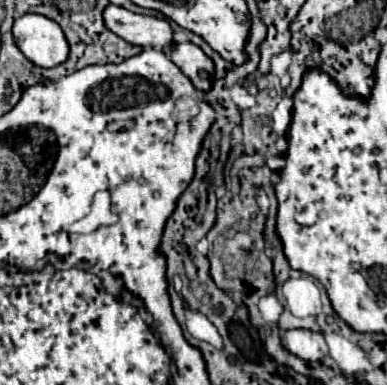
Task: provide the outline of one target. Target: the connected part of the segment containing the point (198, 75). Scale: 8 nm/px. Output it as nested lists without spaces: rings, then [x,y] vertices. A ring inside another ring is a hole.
[[[183,42],[173,46],[173,56],[171,60],[183,70],[183,74],[193,82],[193,86],[201,92],[211,90],[211,80],[213,80],[213,60],[195,44]]]

